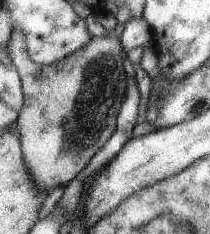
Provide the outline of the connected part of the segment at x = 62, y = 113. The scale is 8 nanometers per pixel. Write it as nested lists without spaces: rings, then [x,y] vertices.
[[[110,32],[110,35],[106,35],[106,37],[96,36],[88,42],[86,47],[82,47],[82,49],[75,51],[74,54],[68,55],[67,58],[60,59],[59,62],[54,62],[52,65],[43,65],[40,67],[40,73],[38,73],[38,81],[36,81],[38,83],[32,83],[32,85],[30,85],[30,67],[18,67],[18,73],[20,73],[22,83],[24,83],[24,95],[23,105],[19,112],[16,125],[20,129],[20,139],[23,144],[23,159],[26,161],[28,171],[31,171],[31,179],[35,180],[36,185],[46,193],[46,195],[44,195],[45,198],[54,189],[62,187],[62,185],[66,186],[67,182],[70,182],[78,174],[82,173],[83,169],[87,166],[87,163],[103,149],[103,146],[106,145],[108,139],[110,139],[111,135],[116,131],[119,111],[122,109],[124,98],[127,97],[127,85],[130,77],[126,77],[126,71],[124,71],[124,65],[122,65],[122,63],[126,61],[123,43],[120,43],[120,39],[112,34],[113,33]]]

